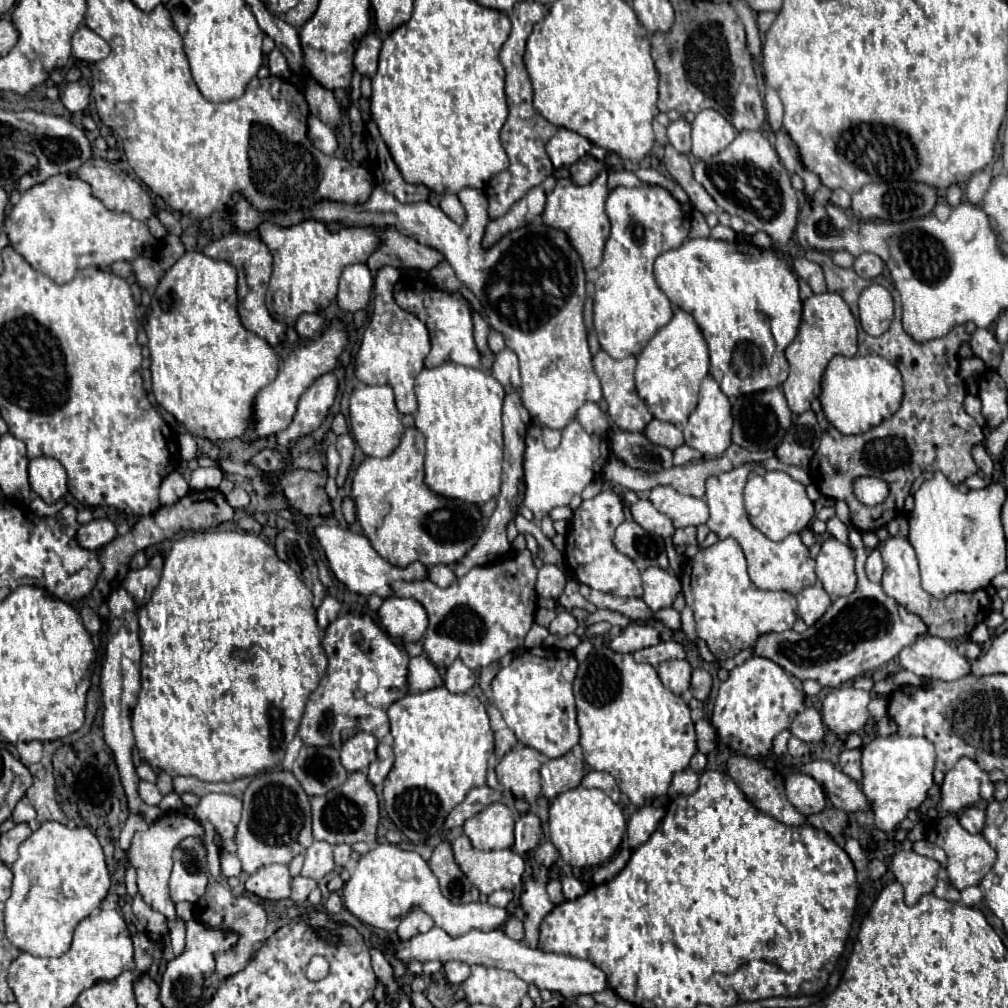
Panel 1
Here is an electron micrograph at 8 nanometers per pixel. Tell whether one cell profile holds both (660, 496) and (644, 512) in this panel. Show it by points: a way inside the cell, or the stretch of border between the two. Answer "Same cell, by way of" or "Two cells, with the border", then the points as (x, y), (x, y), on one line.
Two cells, with the border (645, 496), (652, 502), (652, 505), (658, 511), (660, 511), (660, 513), (667, 515), (672, 520), (672, 523), (674, 524), (675, 528)

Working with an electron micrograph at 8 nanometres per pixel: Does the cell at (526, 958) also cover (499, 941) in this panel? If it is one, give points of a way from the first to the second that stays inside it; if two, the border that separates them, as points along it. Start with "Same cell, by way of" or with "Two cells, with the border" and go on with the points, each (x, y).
Same cell, by way of (513, 952)

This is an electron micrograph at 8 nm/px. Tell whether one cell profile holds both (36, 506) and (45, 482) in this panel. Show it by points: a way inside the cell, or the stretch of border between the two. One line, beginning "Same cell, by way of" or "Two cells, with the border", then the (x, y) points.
Two cells, with the border (34, 495), (40, 496), (46, 503), (49, 504), (57, 503), (58, 501), (61, 501), (63, 498), (68, 498)

